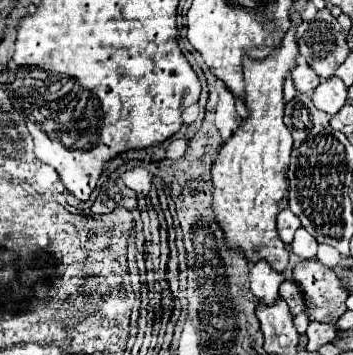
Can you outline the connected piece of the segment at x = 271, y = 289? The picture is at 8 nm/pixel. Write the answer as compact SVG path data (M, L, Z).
M259 261L253 263L249 269L249 281L251 281L251 293L255 299L263 301L265 305L271 305L271 301L279 299L279 285L285 281L281 273L275 273L269 263Z

